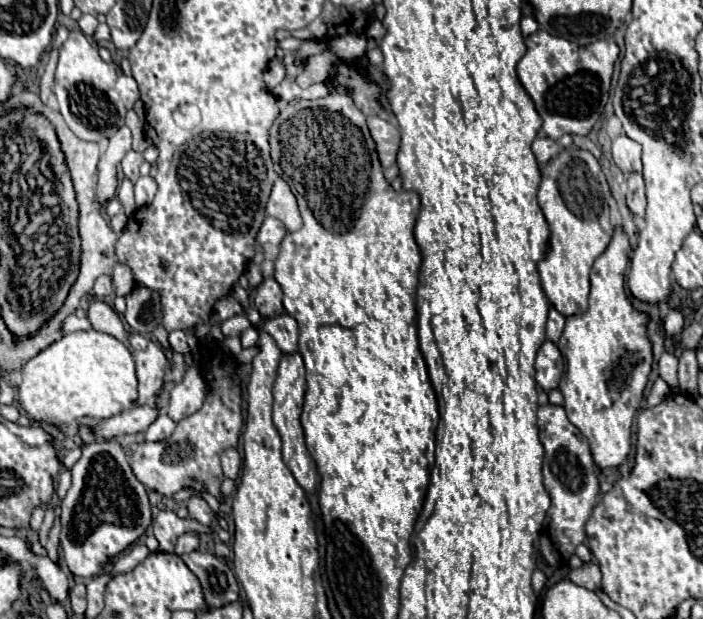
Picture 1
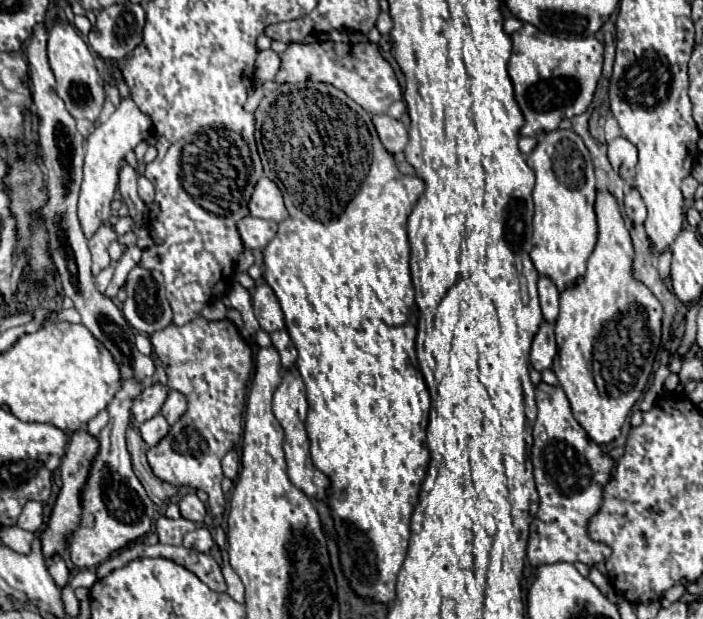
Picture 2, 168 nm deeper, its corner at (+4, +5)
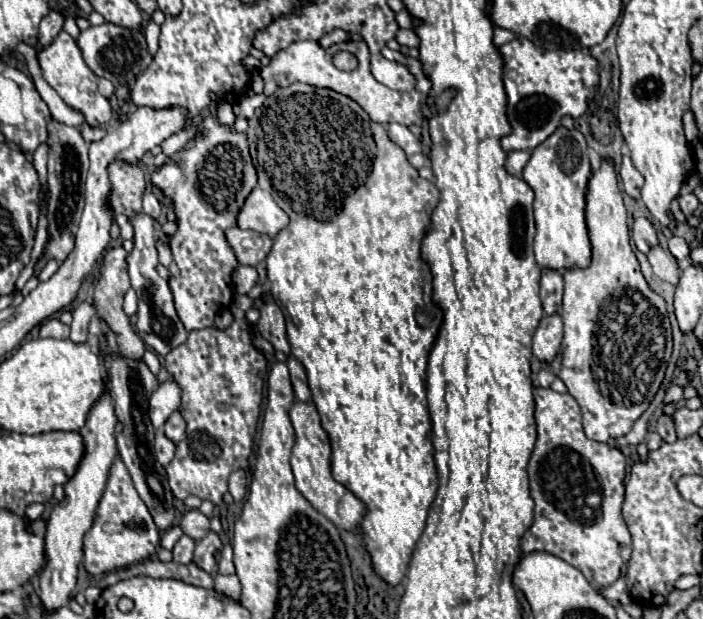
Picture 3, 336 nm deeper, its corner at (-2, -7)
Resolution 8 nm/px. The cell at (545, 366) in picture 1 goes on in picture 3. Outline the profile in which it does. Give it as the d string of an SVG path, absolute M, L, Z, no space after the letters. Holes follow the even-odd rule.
M545 314L539 322L537 332L533 334L533 356L543 364L553 362L555 356L559 354L561 340L563 340L563 322L561 322L561 318Z

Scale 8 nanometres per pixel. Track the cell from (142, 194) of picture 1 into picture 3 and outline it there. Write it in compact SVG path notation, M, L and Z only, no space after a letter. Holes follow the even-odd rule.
M147 188L145 196L143 196L143 212L149 214L151 218L155 218L155 220L163 218L163 206L161 206L159 198L153 194L151 188Z

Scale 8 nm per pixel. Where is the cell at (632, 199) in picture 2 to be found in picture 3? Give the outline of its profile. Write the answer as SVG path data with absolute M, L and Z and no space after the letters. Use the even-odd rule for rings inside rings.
M645 216L635 218L631 236L633 236L635 246L637 246L643 254L647 254L647 252L649 252L649 248L653 248L653 246L657 246L657 244L659 244L659 240L657 240L657 232L655 232L655 228L653 228L651 220L649 220L649 218L645 218Z

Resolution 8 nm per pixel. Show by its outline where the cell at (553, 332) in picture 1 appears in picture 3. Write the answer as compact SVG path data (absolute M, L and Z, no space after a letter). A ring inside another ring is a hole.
M543 270L541 272L541 302L545 314L553 316L561 308L563 298L563 276L559 272Z

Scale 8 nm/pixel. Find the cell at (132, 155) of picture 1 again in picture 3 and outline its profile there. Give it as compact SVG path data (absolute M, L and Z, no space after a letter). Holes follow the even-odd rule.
M135 214L133 216L133 228L135 228L135 246L133 252L127 256L129 264L129 278L131 278L131 288L137 292L139 298L139 310L137 310L137 322L135 328L143 342L159 356L165 356L171 348L183 344L187 340L187 330L183 328L175 306L173 306L173 296L169 290L167 280L163 280L155 266L159 264L157 260L157 250L155 250L155 240L157 240L157 230L155 230L155 220L147 214Z

